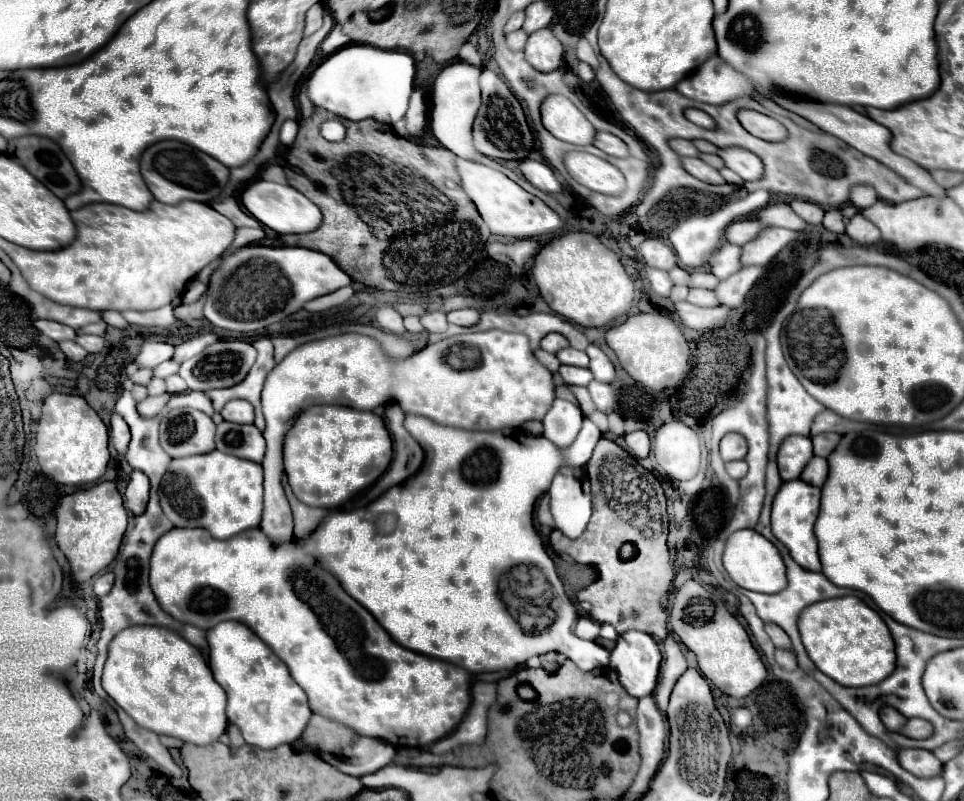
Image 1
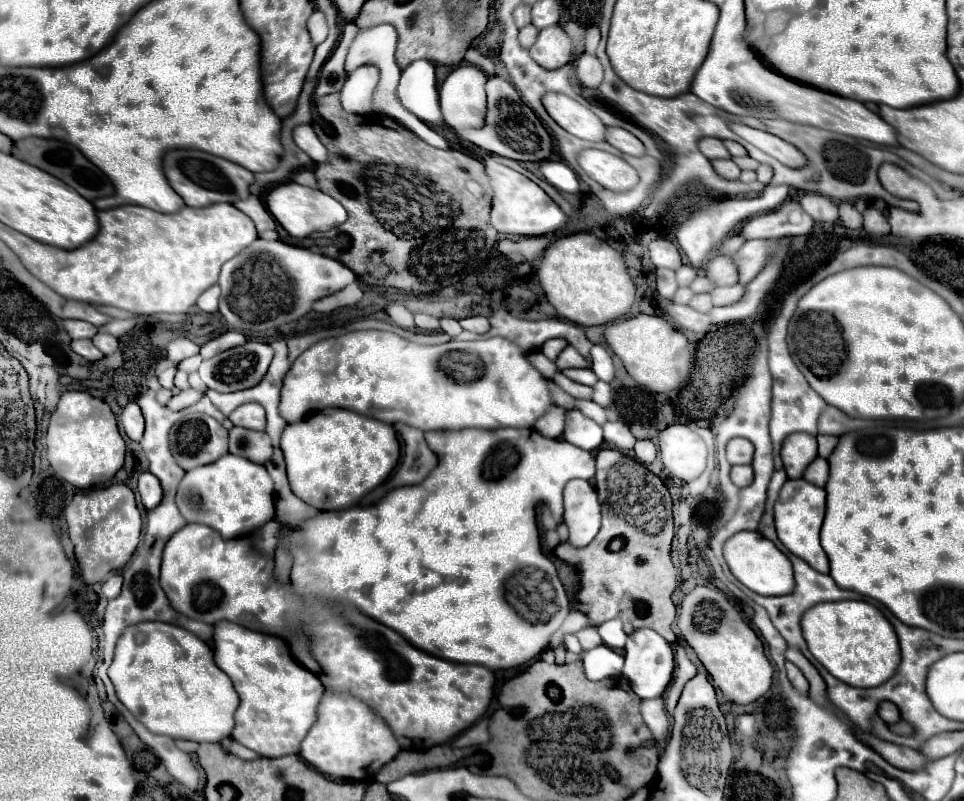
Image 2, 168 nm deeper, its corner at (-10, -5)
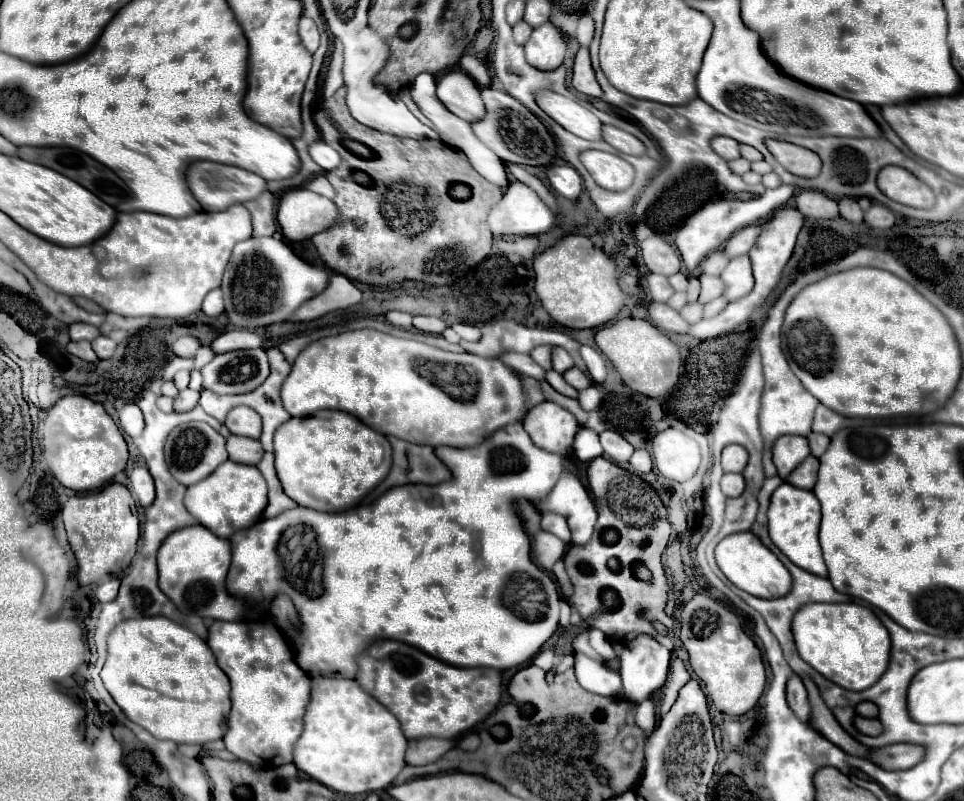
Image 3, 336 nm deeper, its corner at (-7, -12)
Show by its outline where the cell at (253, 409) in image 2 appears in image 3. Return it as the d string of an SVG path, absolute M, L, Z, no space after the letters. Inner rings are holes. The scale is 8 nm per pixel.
M249 407L231 409L225 425L233 435L243 435L243 437L253 437L253 439L261 437L261 417Z

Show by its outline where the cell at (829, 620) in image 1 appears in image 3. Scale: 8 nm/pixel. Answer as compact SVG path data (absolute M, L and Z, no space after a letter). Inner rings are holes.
M809 603L793 617L797 651L825 679L849 691L863 691L881 679L889 667L889 631L875 613L857 603Z

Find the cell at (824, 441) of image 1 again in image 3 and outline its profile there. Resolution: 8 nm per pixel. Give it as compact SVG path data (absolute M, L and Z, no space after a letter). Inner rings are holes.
M811 433L807 439L809 439L809 447L811 447L813 457L821 457L821 453L825 453L825 449L829 447L829 437L827 435Z

